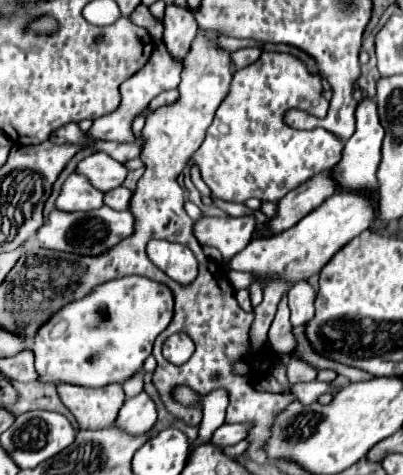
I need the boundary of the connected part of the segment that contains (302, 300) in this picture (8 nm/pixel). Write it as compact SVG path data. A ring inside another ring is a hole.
M306 280L296 282L294 288L288 290L288 304L292 310L290 322L294 326L302 326L314 316L314 300L316 300L316 290Z

